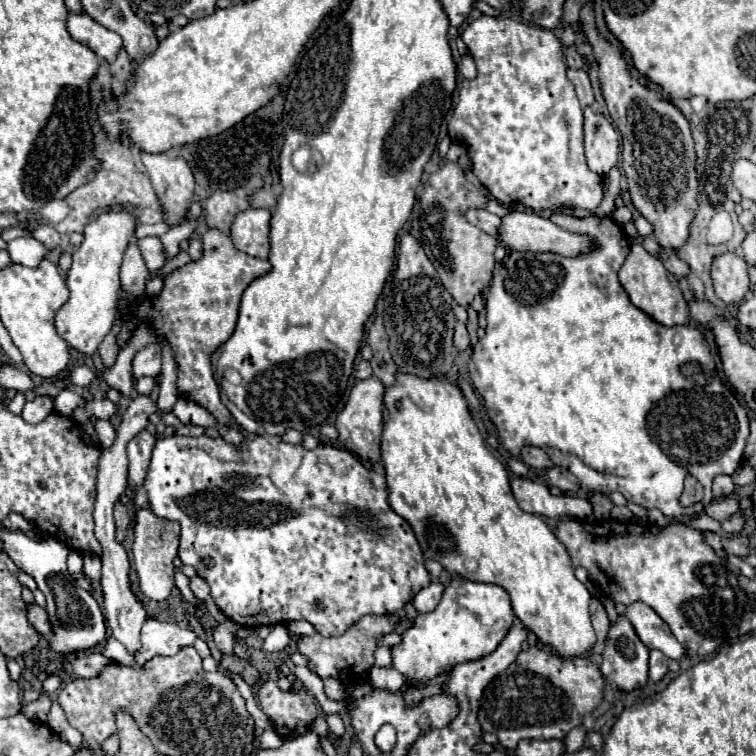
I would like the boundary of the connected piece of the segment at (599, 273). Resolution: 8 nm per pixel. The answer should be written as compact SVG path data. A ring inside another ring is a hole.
M554 214L554 216L550 216L550 220L592 220L592 242L596 244L596 248L592 246L590 252L586 252L584 256L578 254L576 258L564 258L564 256L558 256L552 252L538 252L538 254L534 254L534 252L510 252L508 262L504 260L504 270L498 270L494 274L496 280L492 280L492 284L490 284L492 288L488 290L488 296L486 296L486 318L488 318L486 336L480 340L482 348L472 350L468 372L470 372L470 378L474 382L476 392L484 398L484 406L490 408L490 418L498 426L502 446L512 456L518 456L524 446L542 448L554 465L566 468L572 474L576 474L576 478L580 480L584 490L596 490L602 494L620 492L626 496L626 500L636 502L648 510L658 508L668 518L680 518L680 516L686 518L686 516L700 514L712 502L712 480L714 480L714 476L732 474L744 458L744 446L746 446L746 440L750 434L746 406L740 404L738 398L730 392L730 388L726 388L726 384L722 382L716 360L712 358L712 350L710 350L704 334L700 332L700 328L696 324L682 324L682 326L670 326L668 328L664 324L654 322L648 314L644 314L640 308L636 308L630 302L626 290L618 282L618 270L630 252L630 240L622 232L622 228L612 222L612 218L608 218L608 216L572 218L572 216L564 216L564 214ZM686 474L696 476L700 480L700 484L704 486L704 498L698 504L688 506L688 508L680 506L680 502L678 502Z

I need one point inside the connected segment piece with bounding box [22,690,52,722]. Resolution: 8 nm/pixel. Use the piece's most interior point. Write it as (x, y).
(37, 710)

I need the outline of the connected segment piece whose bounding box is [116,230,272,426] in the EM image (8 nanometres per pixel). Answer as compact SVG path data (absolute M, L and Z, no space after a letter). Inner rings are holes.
M208 230L202 236L202 246L204 246L202 258L190 260L182 268L172 270L164 278L164 288L154 298L146 296L144 300L134 300L120 296L118 310L120 310L122 328L116 336L116 344L124 348L128 338L136 330L136 322L132 322L132 318L136 318L142 324L148 324L158 336L164 336L168 340L174 352L178 366L176 388L180 398L200 404L220 424L234 426L228 408L220 402L220 388L212 374L210 356L220 344L224 344L232 336L238 320L240 296L246 290L246 286L258 276L270 272L272 266L268 260L236 250L230 236L220 230Z

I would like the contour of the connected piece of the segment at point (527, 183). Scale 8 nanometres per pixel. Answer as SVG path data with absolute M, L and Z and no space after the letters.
M482 14L472 20L460 36L468 46L470 56L476 56L478 76L462 80L448 134L454 142L460 140L468 146L472 172L484 188L502 204L520 202L534 212L556 206L584 210L596 208L604 198L604 178L592 172L586 164L582 106L574 94L572 82L566 78L568 66L556 34L546 28L522 24L518 18L494 18Z

